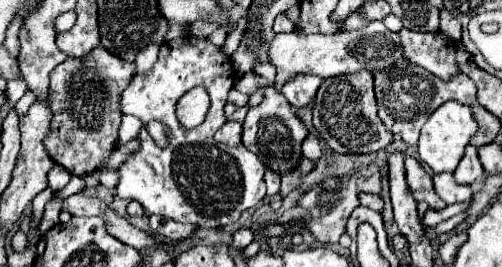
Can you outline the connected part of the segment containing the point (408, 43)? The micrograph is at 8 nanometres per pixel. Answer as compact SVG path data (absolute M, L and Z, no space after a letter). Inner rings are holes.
M402 28L400 40L404 46L404 56L424 70L440 76L442 80L450 80L450 76L458 74L454 42L442 32L414 32Z

